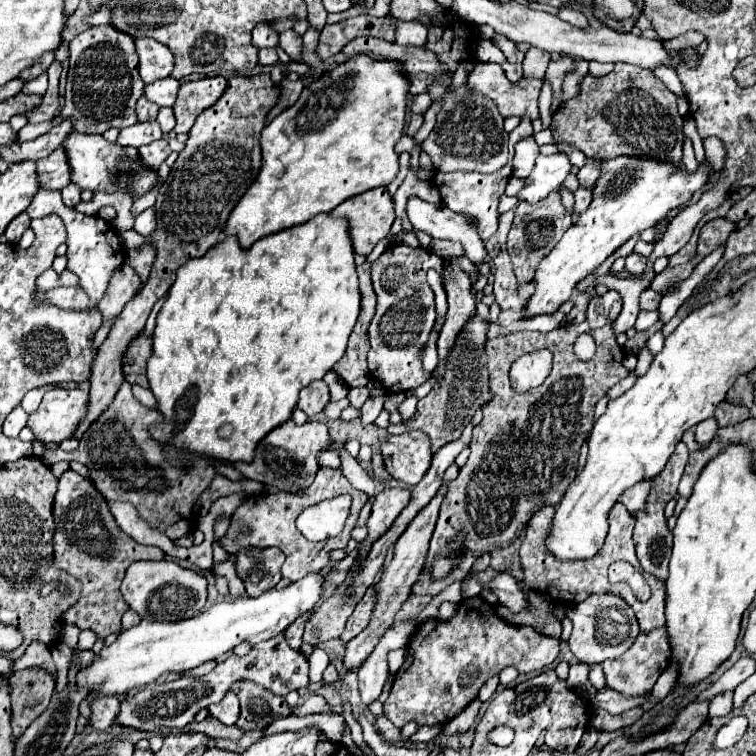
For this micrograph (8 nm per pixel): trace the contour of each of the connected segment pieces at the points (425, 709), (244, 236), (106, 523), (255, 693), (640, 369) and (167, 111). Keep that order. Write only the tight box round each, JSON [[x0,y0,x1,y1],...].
[[384,597,558,727],[224,53,410,247],[54,469,166,639],[232,681,290,731],[635,347,653,378],[158,107,176,133]]

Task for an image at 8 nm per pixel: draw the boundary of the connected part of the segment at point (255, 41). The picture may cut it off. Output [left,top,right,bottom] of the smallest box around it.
[252,23,278,48]

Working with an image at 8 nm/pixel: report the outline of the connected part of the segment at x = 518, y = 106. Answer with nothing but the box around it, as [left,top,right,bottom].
[468,63,542,121]

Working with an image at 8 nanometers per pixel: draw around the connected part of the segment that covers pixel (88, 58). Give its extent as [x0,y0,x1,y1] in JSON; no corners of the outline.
[14,25,144,143]

